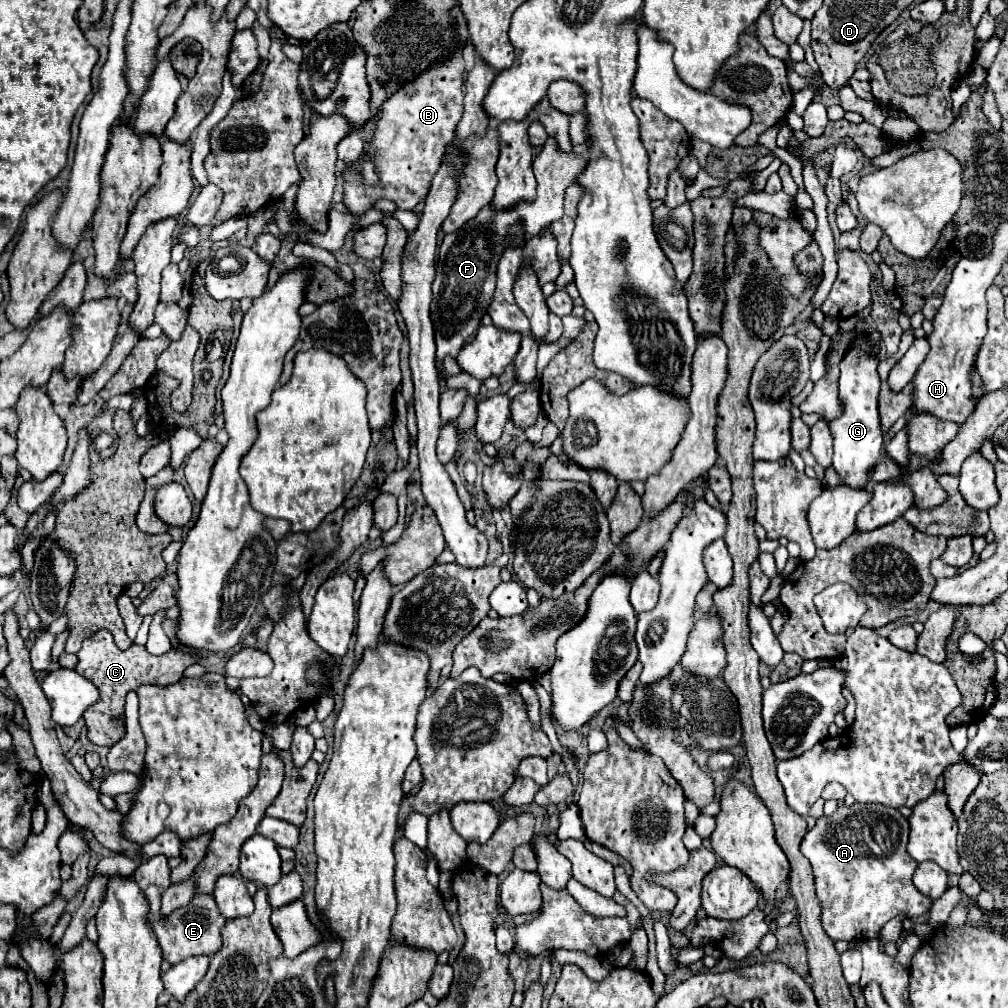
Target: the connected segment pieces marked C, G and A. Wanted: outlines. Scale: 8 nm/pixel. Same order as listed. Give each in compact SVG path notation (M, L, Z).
M108 630L96 632L92 638L84 640L84 644L78 652L76 672L80 676L92 680L92 684L96 684L96 688L100 692L100 700L96 704L92 704L92 708L86 708L86 712L84 712L84 720L88 726L88 738L96 746L112 748L124 736L124 728L120 724L116 724L112 720L112 716L124 714L126 694L130 690L136 690L142 684L154 684L154 686L174 684L182 678L182 672L198 660L200 660L200 654L184 652L178 648L172 648L168 654L162 654L162 656L152 656L144 646L138 646L138 644L132 644L128 650L120 650L114 644L114 638Z
M856 338L852 348L840 362L840 400L844 404L844 414L830 422L834 436L834 470L840 474L842 484L850 488L866 488L870 482L870 472L882 456L884 436L880 430L878 416L878 358L868 354L870 344L866 338Z
M854 802L852 806L838 806L838 810L826 818L820 816L816 826L806 832L800 850L810 860L814 870L814 884L816 884L816 898L820 902L822 926L824 932L832 940L854 940L854 938L876 938L880 928L898 914L906 914L908 918L918 918L930 910L932 900L924 896L920 890L914 888L912 876L916 872L918 862L912 860L906 852L908 844L908 820L896 810L884 804L860 804Z

